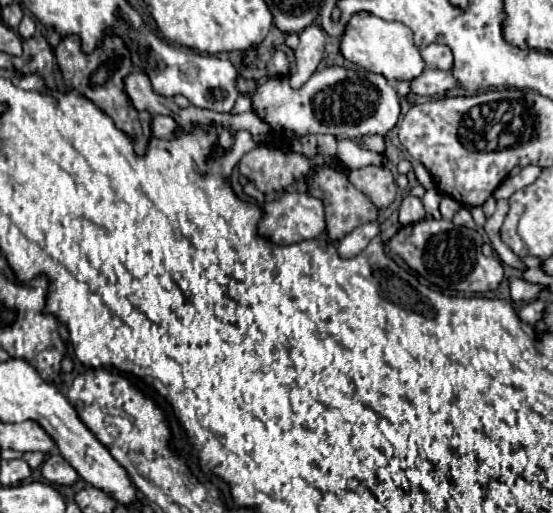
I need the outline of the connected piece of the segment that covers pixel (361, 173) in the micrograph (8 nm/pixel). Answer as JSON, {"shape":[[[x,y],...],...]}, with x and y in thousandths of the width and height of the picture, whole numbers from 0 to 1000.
{"shape":[[[664,324],[649,331],[635,331],[631,355],[646,370],[656,370],[656,378],[664,378],[664,386],[685,409],[700,405],[714,390],[714,378],[718,378],[718,359],[700,327]]]}

